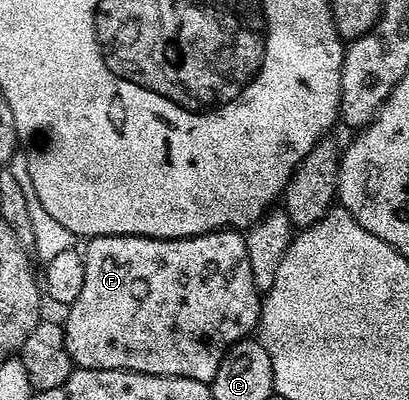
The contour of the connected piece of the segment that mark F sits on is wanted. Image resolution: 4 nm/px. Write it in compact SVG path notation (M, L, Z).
M217 228L199 236L189 236L179 240L161 240L147 236L92 236L84 247L84 287L76 302L68 306L70 312L64 319L66 345L71 361L77 367L92 370L128 370L157 376L179 376L192 378L196 382L209 384L216 378L216 370L224 354L237 340L245 340L257 329L258 316L262 312L262 296L256 282L252 282L252 262L248 262L248 246L245 235L232 228Z

